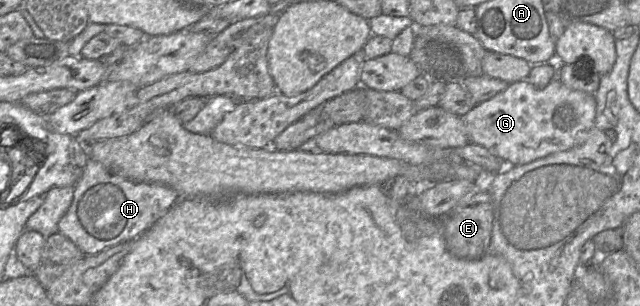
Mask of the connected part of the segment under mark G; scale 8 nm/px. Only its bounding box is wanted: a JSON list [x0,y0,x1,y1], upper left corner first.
[462,78,595,165]

